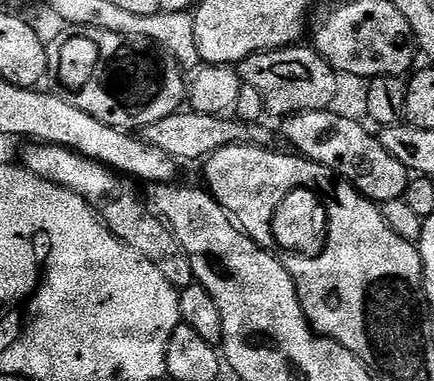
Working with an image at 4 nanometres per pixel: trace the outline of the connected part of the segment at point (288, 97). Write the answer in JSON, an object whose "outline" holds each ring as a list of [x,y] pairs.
{"outline":[[[292,46],[273,52],[258,52],[237,65],[244,84],[253,86],[261,94],[264,109],[278,118],[295,116],[298,112],[321,112],[330,109],[333,90],[337,90],[337,74],[314,47]]]}

